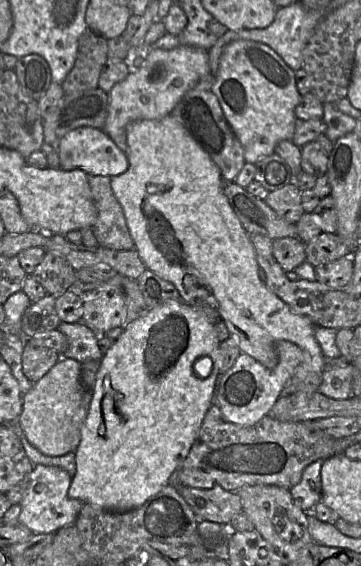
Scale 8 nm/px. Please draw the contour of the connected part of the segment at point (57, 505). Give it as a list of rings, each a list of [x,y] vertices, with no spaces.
[[[43,464],[34,465],[32,471],[26,476],[19,523],[29,528],[34,534],[57,532],[61,528],[73,525],[83,502],[69,497],[71,481],[72,477],[64,469]]]

